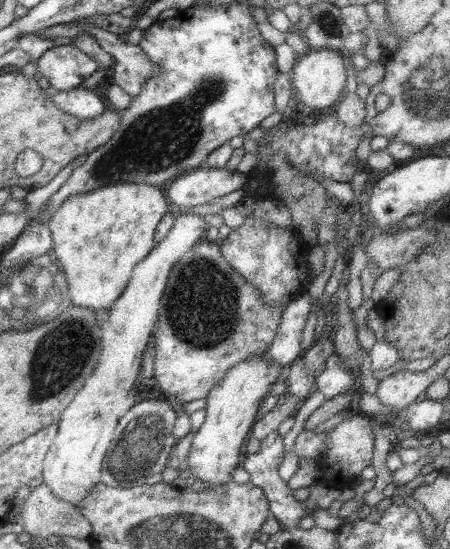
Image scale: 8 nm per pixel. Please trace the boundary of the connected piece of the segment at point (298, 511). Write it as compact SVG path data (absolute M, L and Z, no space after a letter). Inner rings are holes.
M277 429L273 430L267 436L264 436L263 440L260 440L259 450L246 457L241 466L249 474L248 481L262 490L268 503L270 516L275 518L281 528L289 529L297 527L300 518L310 516L311 511L306 508L304 502L297 502L293 498L291 488L277 475L277 468L283 460L283 443L281 441L282 436L277 433Z

